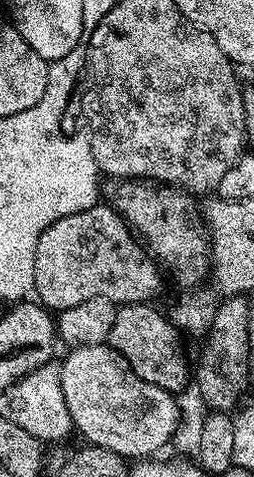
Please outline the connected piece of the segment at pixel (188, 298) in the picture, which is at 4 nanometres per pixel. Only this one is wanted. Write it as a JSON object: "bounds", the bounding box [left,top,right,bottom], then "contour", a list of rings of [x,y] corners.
{"bounds":[108,179,219,334],"contour":[[[118,179],[111,185],[114,186],[111,187],[110,198],[108,198],[110,208],[125,219],[126,224],[140,238],[150,256],[165,270],[168,277],[168,272],[170,272],[171,279],[183,289],[183,293],[175,299],[174,306],[168,310],[171,323],[183,334],[205,334],[216,315],[219,302],[214,301],[215,294],[213,292],[210,294],[208,290],[201,289],[201,285],[211,276],[212,258],[210,256],[210,234],[204,224],[199,202],[185,189],[176,189],[172,185],[160,185],[145,179]]]}

